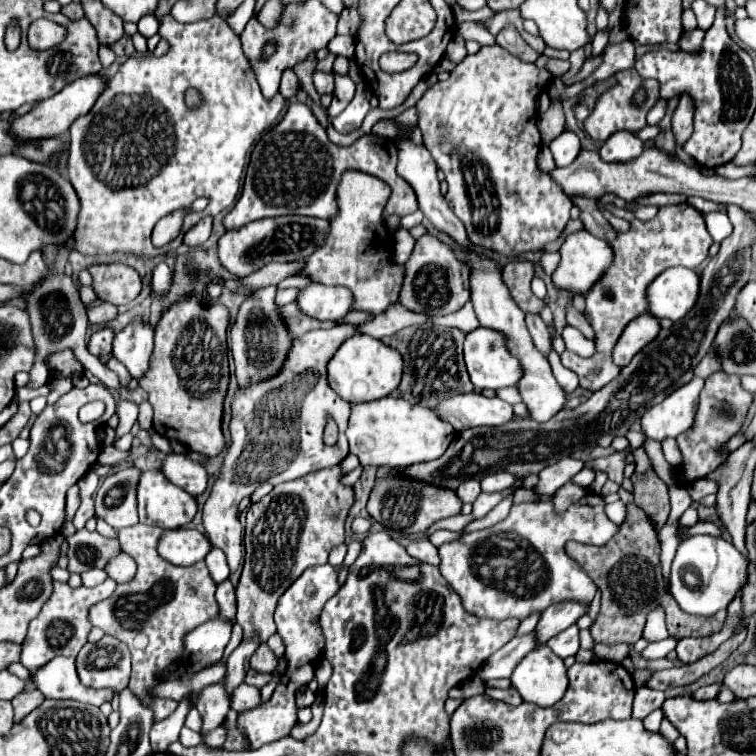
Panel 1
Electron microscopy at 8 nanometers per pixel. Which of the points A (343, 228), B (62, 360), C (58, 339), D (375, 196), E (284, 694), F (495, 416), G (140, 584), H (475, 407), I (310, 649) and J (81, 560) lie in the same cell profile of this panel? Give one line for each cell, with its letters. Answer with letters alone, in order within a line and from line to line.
A D
B
C
E I
F H
G
J

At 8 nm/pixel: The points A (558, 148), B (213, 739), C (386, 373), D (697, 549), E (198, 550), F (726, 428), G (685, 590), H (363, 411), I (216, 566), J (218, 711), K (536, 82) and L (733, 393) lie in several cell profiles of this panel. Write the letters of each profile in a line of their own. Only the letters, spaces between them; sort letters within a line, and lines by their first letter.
A
B
C
D G
E
F L
H
I
J
K

